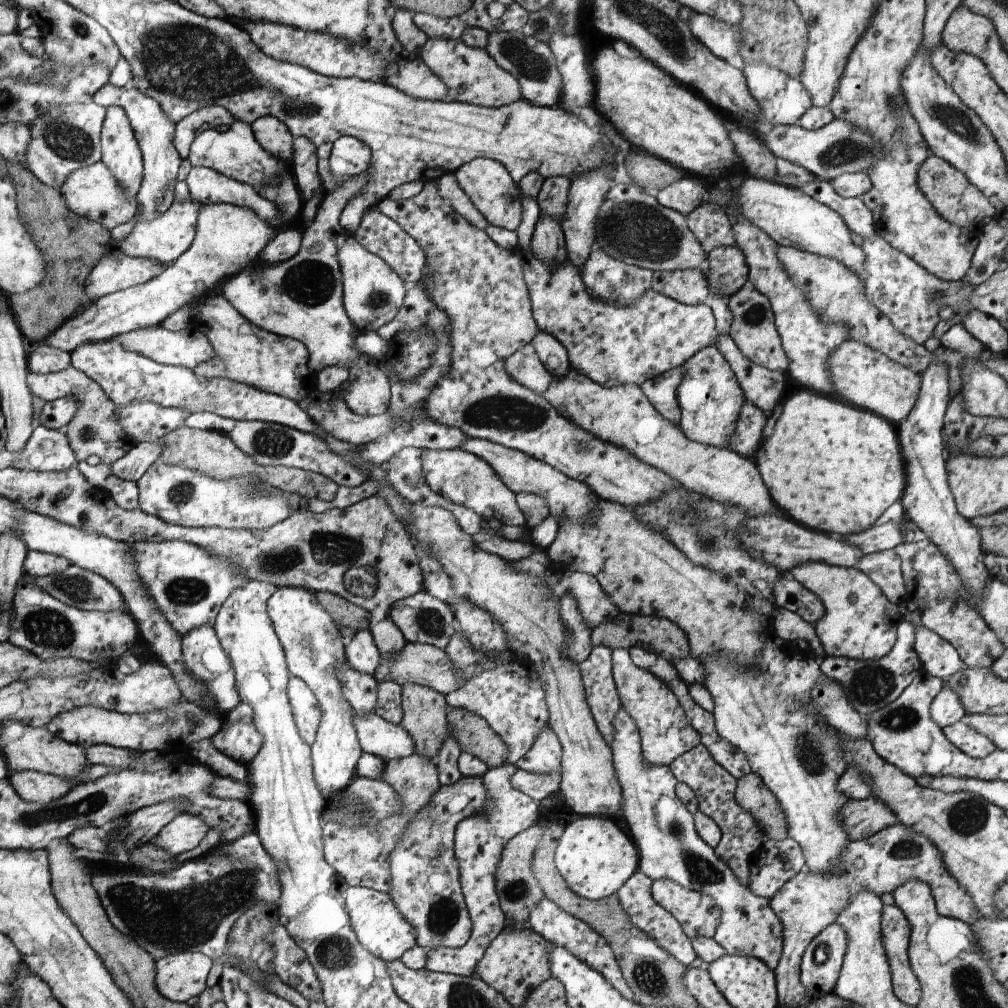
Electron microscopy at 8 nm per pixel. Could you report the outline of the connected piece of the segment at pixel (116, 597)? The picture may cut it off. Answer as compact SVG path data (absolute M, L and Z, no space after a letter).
M70 564L66 570L59 574L36 577L35 583L50 596L71 607L80 607L84 610L95 611L126 611L126 600L123 593L119 591L108 579L92 572L90 569L80 568L80 565Z

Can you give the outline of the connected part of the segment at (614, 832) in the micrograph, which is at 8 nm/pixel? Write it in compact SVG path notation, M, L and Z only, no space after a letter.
M584 816L571 822L565 829L556 851L556 868L574 892L589 900L616 894L638 870L638 853L630 838L610 818Z

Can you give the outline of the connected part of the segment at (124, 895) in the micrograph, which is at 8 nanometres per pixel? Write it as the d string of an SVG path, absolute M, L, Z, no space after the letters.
M256 832L244 835L242 838L230 842L228 846L222 846L222 848L218 848L218 850L214 848L199 858L186 861L170 872L151 873L150 876L136 876L136 874L127 873L126 870L114 872L112 869L104 866L100 872L96 872L96 874L91 876L91 883L99 893L111 922L120 932L123 932L126 936L132 937L136 941L136 944L139 944L143 949L146 949L146 952L153 958L154 962L163 959L165 956L174 952L202 953L208 956L208 958L211 958L212 968L210 968L208 978L206 978L207 987L214 986L219 982L224 967L222 958L225 953L227 938L230 935L231 928L238 922L239 916L244 914L256 901L279 904L279 898L280 895L282 895L282 888L279 883L279 873L277 872L275 861L268 854L267 849L264 848L263 841L259 839Z

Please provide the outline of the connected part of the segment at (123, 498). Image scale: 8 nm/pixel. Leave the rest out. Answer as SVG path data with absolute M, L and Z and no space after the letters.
M82 461L77 464L77 467L90 484L112 497L115 504L119 504L128 511L139 507L137 481L129 481L116 476L112 472L111 465L106 463L92 466Z

